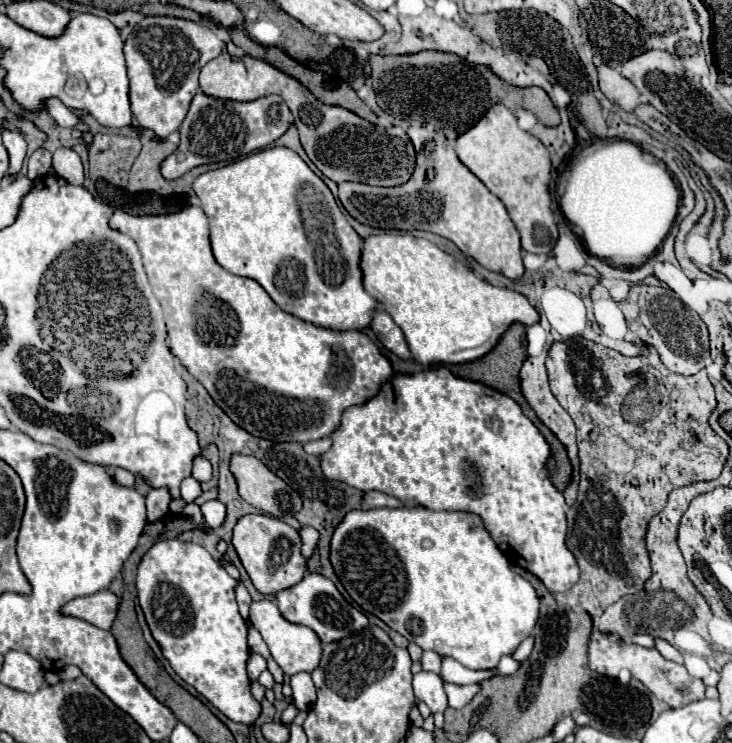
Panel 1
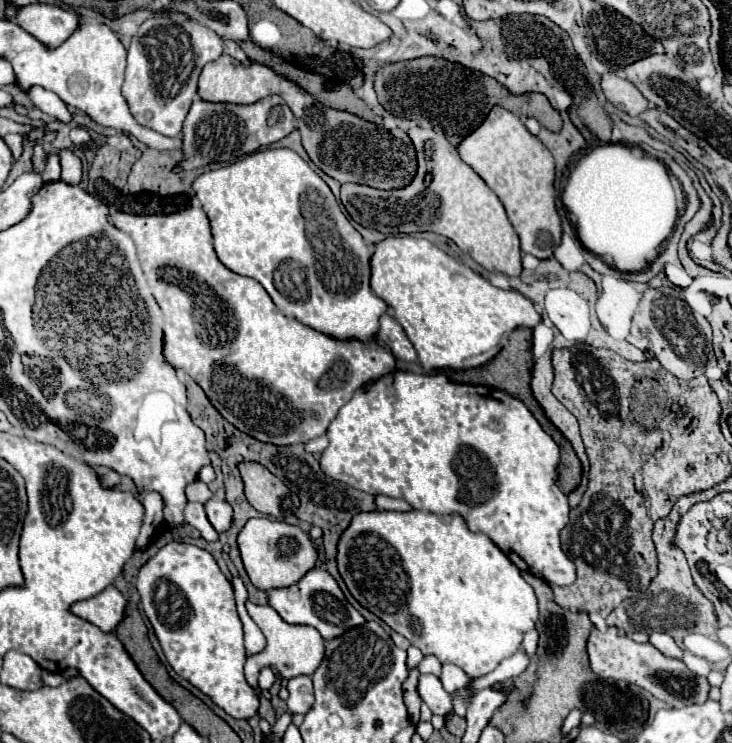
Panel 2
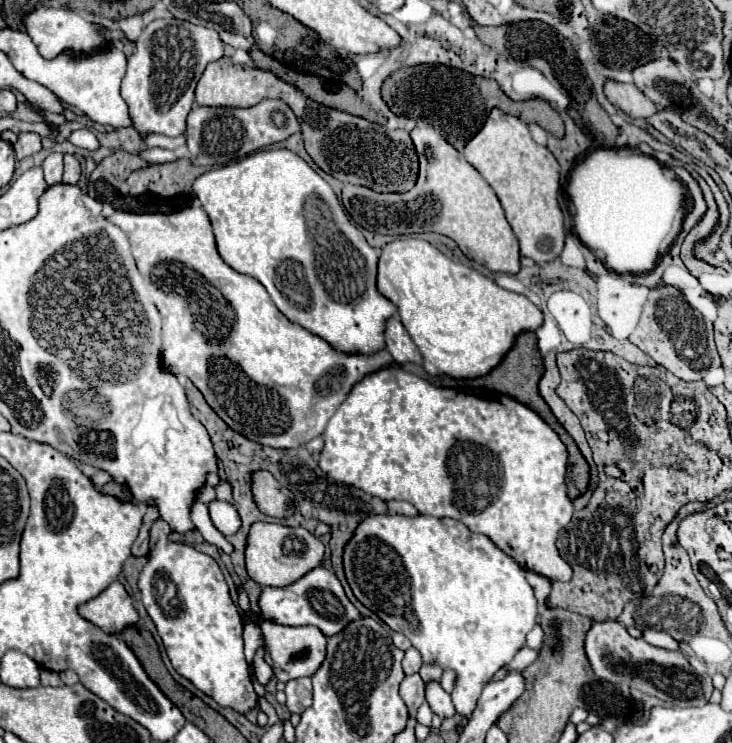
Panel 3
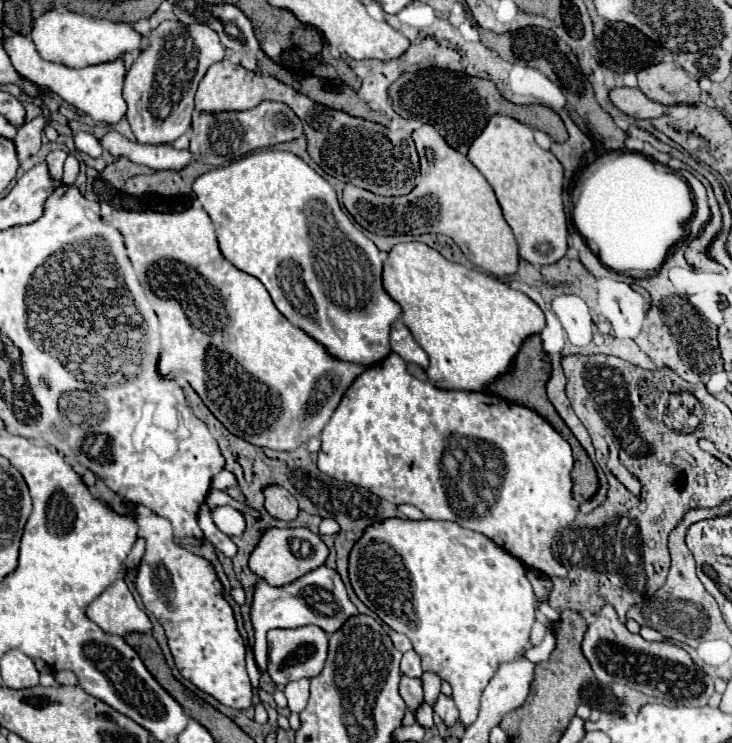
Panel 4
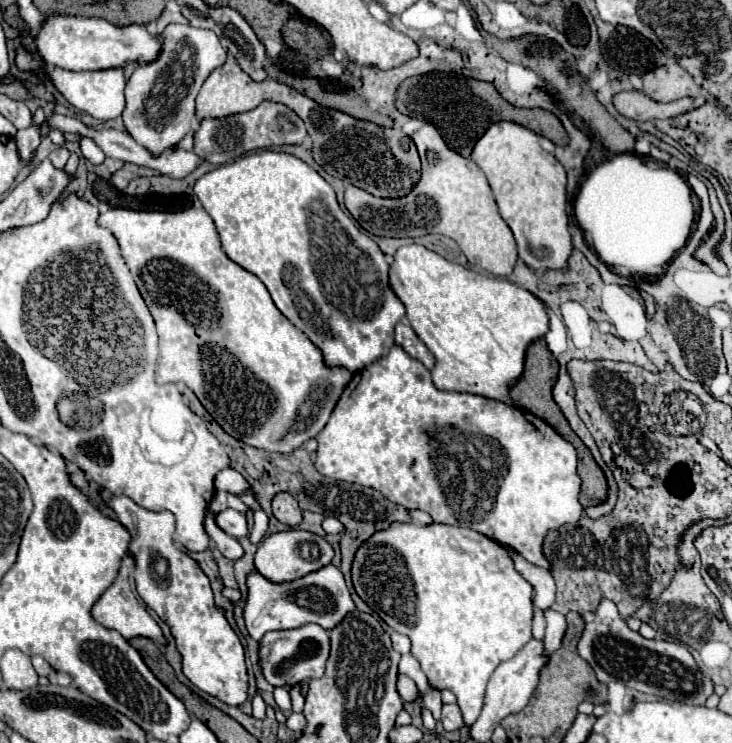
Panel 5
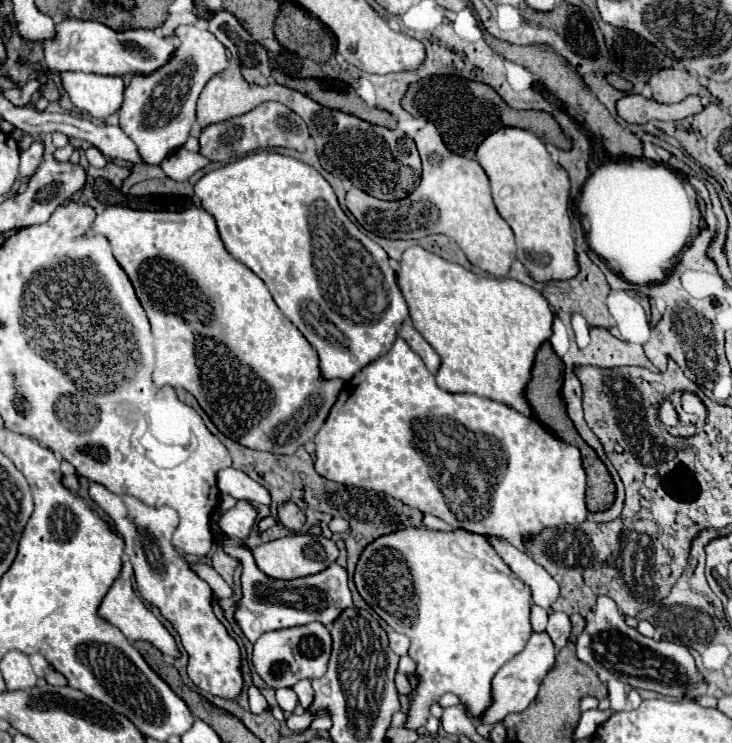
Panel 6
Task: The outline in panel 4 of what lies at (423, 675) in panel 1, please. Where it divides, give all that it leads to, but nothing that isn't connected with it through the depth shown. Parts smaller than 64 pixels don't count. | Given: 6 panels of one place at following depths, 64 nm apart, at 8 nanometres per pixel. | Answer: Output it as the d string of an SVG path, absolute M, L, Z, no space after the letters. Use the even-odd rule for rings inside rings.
M440 694L440 698L434 704L434 712L442 718L442 722L446 726L452 726L452 724L458 722L458 708L456 708L456 704L454 704L452 698L446 698L446 696Z

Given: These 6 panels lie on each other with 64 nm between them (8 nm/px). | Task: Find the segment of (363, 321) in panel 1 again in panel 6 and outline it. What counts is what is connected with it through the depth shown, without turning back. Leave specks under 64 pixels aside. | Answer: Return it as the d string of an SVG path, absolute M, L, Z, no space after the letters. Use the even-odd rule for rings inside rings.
M260 150L260 152L248 154L248 156L230 162L230 164L226 164L222 168L216 168L216 170L208 172L206 176L202 176L196 182L194 192L200 198L202 208L214 216L214 220L218 224L218 230L220 230L220 236L222 236L222 242L226 244L228 252L236 260L240 260L242 264L246 264L254 274L258 274L264 280L264 284L268 286L268 290L270 290L274 302L278 304L278 308L290 318L290 322L314 346L314 350L316 350L316 354L320 358L322 380L336 380L338 378L338 380L348 382L356 372L360 372L364 366L368 366L372 360L384 356L392 348L392 344L394 344L394 340L398 336L398 330L400 330L402 322L408 316L408 306L406 306L406 300L404 300L404 296L400 292L400 286L396 282L396 272L390 266L388 254L374 240L370 240L366 234L362 234L356 228L356 224L344 214L344 210L340 208L340 204L336 200L336 194L334 194L332 186L324 180L324 176L318 170L314 170L312 166L308 166L308 164L296 160L296 158L290 158L290 156L284 156L284 154L276 154L276 152L264 152L264 150Z

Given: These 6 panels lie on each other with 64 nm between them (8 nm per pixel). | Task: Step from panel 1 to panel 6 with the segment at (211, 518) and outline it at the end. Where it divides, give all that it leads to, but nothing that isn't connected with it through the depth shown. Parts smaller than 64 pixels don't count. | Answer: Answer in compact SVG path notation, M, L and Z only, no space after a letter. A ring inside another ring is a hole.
M238 500L234 508L230 508L222 514L220 528L236 540L246 540L248 534L252 532L256 518L258 518L256 508L248 500Z

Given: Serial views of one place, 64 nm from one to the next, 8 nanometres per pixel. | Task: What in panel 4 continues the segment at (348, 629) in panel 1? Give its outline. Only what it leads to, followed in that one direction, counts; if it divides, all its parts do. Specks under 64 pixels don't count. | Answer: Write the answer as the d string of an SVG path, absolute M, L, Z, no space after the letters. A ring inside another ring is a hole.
M320 566L308 574L304 574L302 578L294 580L292 584L286 586L270 586L268 582L260 580L256 582L254 588L254 598L252 598L252 606L250 606L250 620L252 620L252 628L254 628L254 660L256 666L260 670L266 670L268 647L265 643L265 636L268 630L272 628L300 628L306 624L316 624L320 626L324 632L336 632L336 628L340 628L344 624L344 620L348 620L348 616L356 614L356 606L350 602L348 594L346 594L346 586L340 578L340 574L328 566Z

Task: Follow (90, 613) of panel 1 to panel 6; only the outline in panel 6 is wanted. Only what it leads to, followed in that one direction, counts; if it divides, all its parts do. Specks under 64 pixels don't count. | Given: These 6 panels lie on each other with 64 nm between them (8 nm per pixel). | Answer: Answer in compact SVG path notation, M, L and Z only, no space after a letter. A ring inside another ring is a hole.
M124 570L124 572L116 578L116 582L112 584L112 588L108 590L106 598L104 598L102 604L100 604L98 614L100 614L102 618L106 618L110 624L114 624L116 628L120 628L122 634L124 634L130 642L146 640L146 642L150 642L152 646L156 646L162 654L166 654L166 656L170 656L170 658L180 658L180 650L178 650L178 646L176 646L174 636L160 624L160 620L158 620L158 618L144 606L144 602L136 596L136 592L134 592L134 588L132 588L132 584L130 584L130 576L132 576L130 570Z

